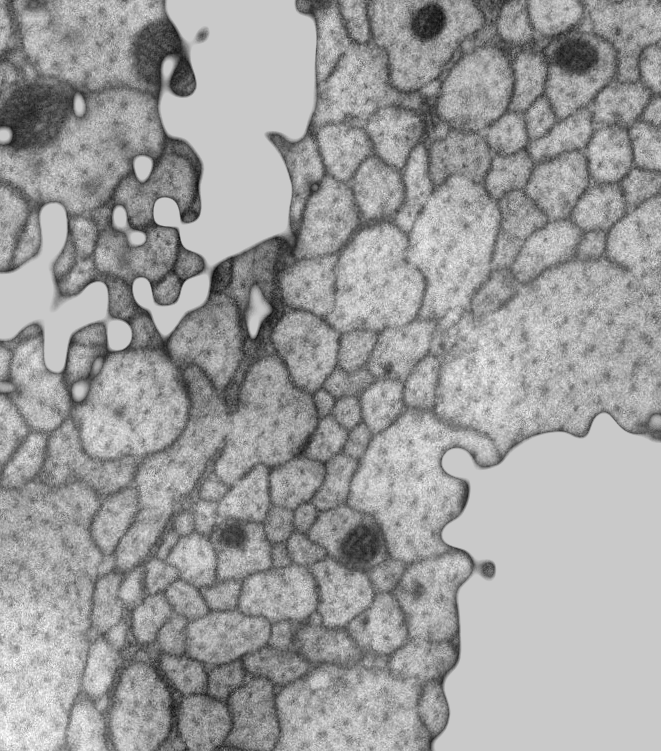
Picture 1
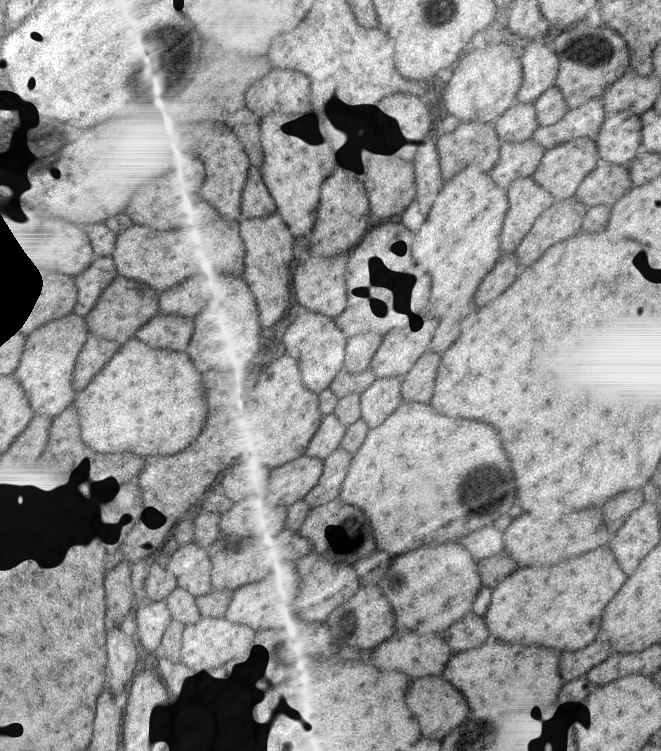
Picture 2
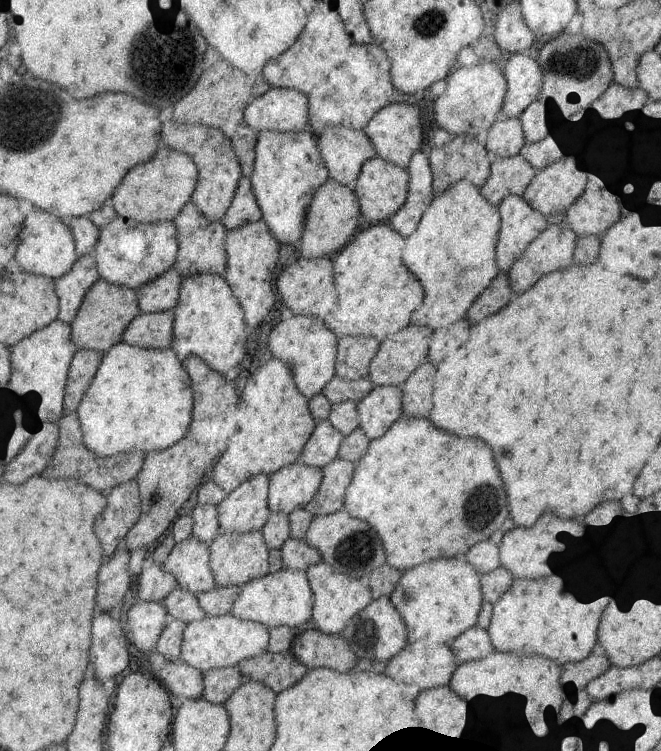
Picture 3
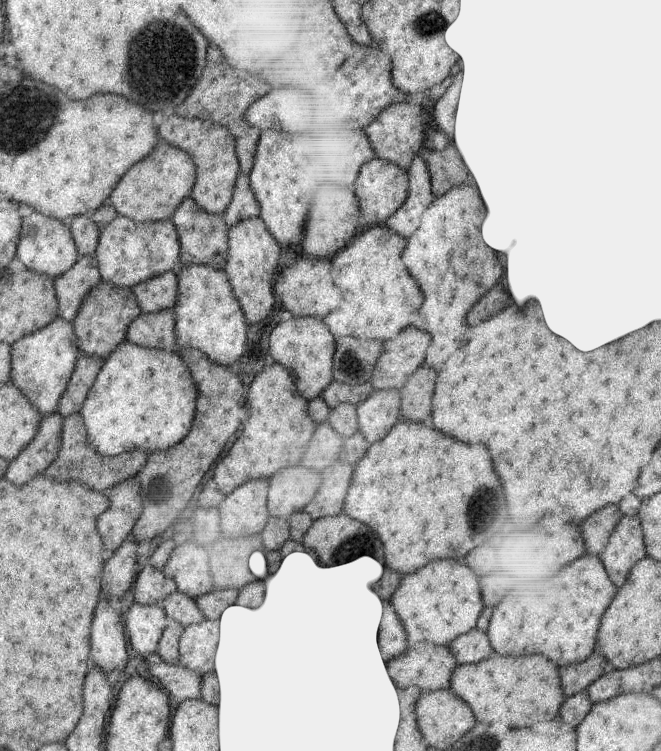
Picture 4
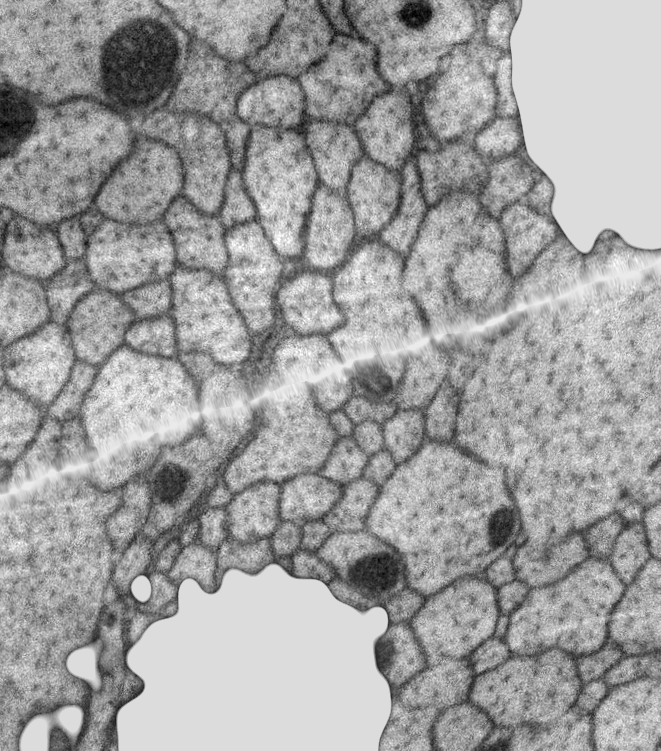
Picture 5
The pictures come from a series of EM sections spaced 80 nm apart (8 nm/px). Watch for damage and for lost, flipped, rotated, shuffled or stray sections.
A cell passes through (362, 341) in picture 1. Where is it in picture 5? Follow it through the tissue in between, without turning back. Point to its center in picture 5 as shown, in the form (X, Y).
(376, 375)

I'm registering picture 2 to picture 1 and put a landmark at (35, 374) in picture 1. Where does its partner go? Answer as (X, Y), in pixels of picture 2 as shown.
(45, 360)

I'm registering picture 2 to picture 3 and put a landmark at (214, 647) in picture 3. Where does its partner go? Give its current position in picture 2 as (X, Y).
(205, 651)

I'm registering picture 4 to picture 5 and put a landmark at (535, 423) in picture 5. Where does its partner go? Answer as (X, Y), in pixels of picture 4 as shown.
(522, 410)

